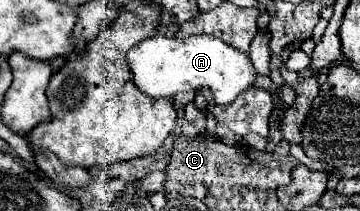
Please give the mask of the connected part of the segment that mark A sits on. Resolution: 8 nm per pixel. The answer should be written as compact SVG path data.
M151 36L127 52L135 86L151 98L173 98L179 92L209 88L217 104L231 104L255 82L255 68L249 56L215 36L189 36L185 40Z

